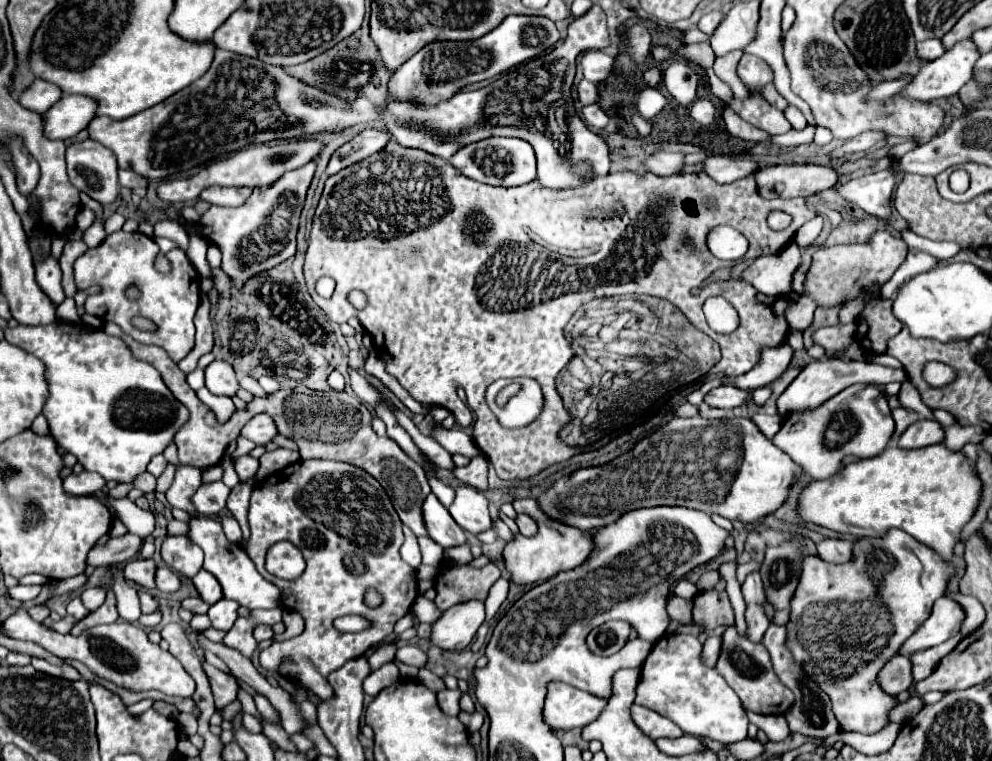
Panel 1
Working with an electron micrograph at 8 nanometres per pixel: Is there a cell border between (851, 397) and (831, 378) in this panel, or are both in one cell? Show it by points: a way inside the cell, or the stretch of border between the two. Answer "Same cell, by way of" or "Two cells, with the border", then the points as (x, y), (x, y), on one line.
Two cells, with the border (791, 415), (815, 410), (824, 405), (824, 402), (827, 402), (830, 398), (842, 392), (842, 390), (859, 383), (878, 385), (882, 388)

